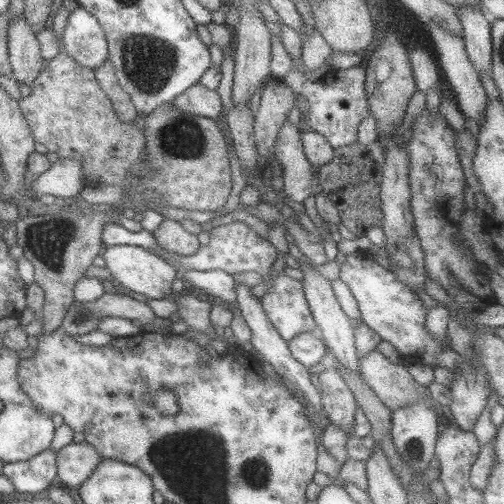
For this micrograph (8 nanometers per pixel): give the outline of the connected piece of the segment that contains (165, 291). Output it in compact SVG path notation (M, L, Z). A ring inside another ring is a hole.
M134 245L105 247L101 254L115 282L122 286L138 292L138 294L144 294L147 298L168 299L175 294L172 290L172 282L180 274L176 272L174 266L168 264L160 256Z

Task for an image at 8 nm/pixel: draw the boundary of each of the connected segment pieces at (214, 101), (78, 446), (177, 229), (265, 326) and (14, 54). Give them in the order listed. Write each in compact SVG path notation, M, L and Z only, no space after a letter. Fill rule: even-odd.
M202 83L191 86L164 106L174 107L174 109L188 115L214 120L221 116L223 110L223 104L217 90L210 90Z
M69 443L55 450L55 465L62 486L79 487L92 474L102 456L90 443Z
M172 219L163 220L153 231L153 237L162 249L182 257L194 255L202 248L195 234L186 231L178 221Z
M237 282L235 291L237 294L235 310L241 313L247 325L251 328L251 343L255 348L254 353L259 353L266 362L269 362L273 366L278 374L287 378L296 386L298 391L304 394L304 398L320 413L321 424L326 428L330 422L326 412L321 406L322 398L319 388L314 386L312 380L310 380L310 370L291 355L288 341L281 337L281 334L277 331L275 326L272 326L271 320L265 313L262 303L252 295L252 289L247 286L247 283L242 284Z
M25 16L9 20L9 61L13 77L19 82L31 85L38 73L45 67L37 34L32 30Z

